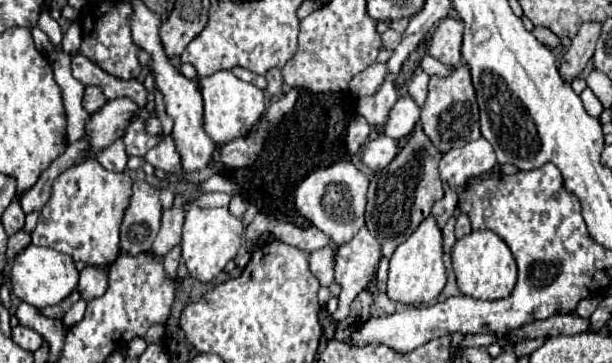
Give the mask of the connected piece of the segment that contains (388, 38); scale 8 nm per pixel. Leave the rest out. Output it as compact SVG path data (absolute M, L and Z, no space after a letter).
M388 29L386 33L380 35L380 43L382 43L380 49L388 49L388 51L392 51L392 49L396 49L396 45L400 43L400 33L394 31L394 29Z

